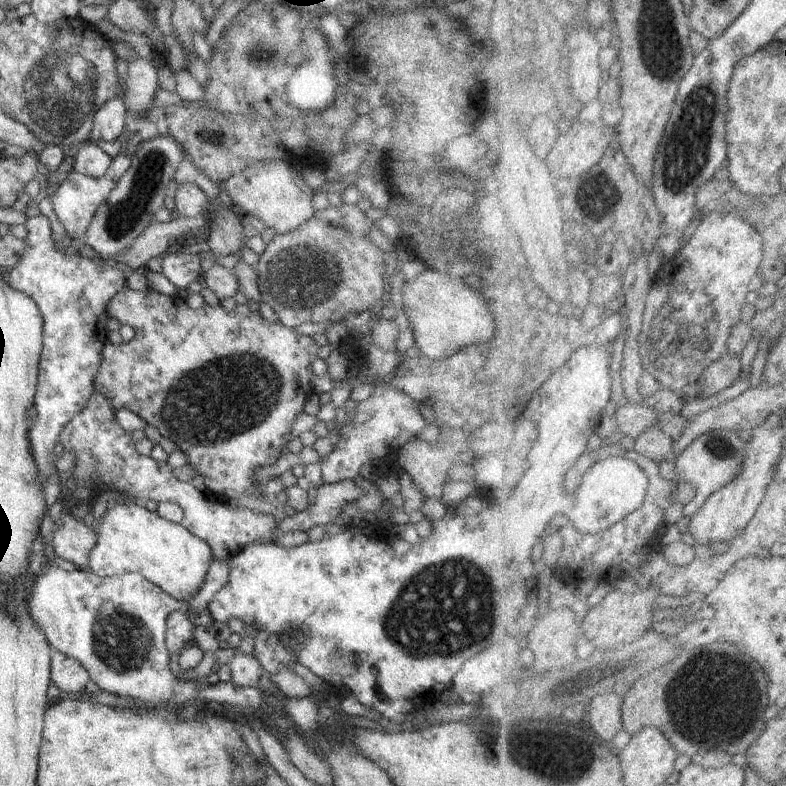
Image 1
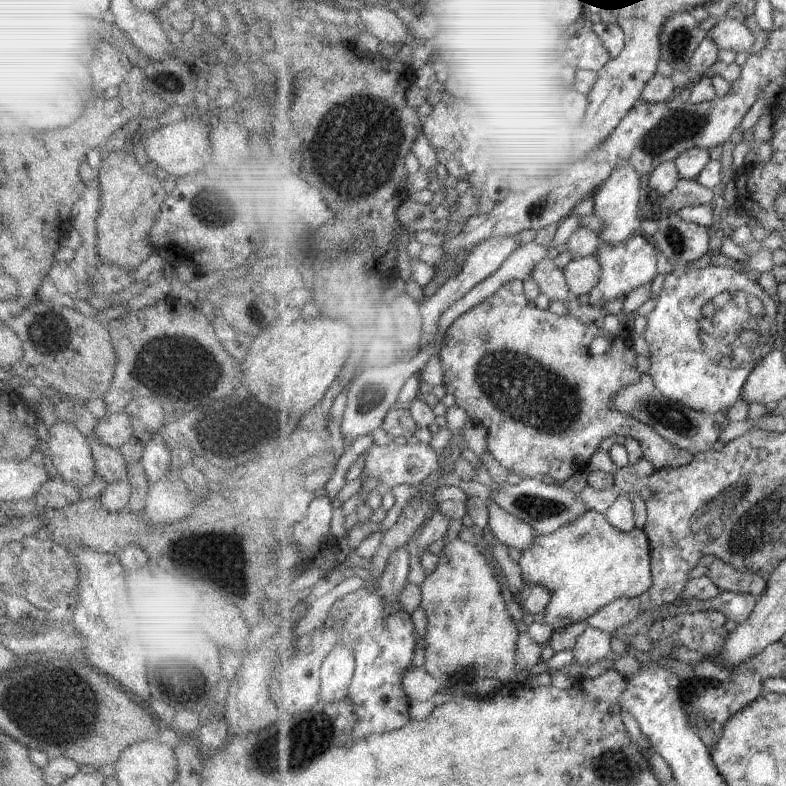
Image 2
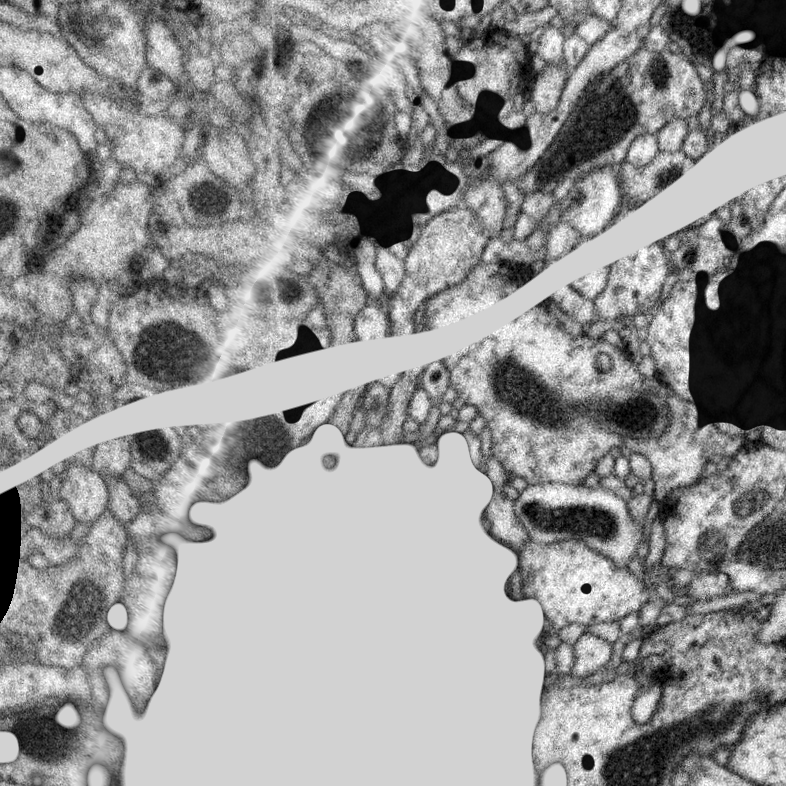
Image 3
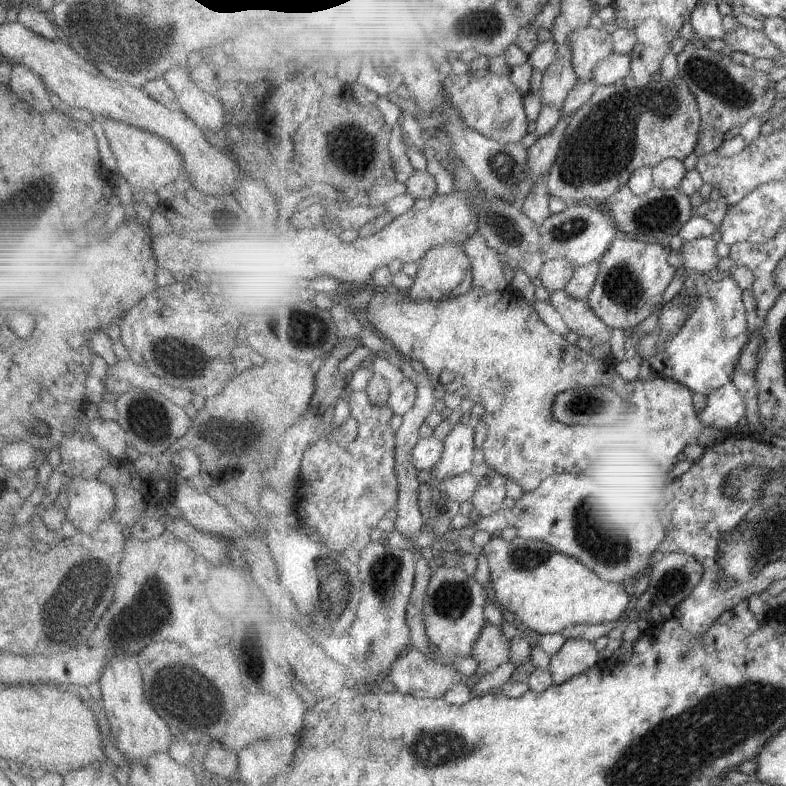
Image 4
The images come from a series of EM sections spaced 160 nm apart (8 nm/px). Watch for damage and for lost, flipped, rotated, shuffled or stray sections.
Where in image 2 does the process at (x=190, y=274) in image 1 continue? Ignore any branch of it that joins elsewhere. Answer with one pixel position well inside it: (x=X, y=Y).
(x=626, y=266)

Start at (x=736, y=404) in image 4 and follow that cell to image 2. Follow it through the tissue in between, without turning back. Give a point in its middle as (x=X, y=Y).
(x=772, y=381)

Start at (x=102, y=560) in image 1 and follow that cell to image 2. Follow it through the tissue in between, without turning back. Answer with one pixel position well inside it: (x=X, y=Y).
(x=586, y=565)

